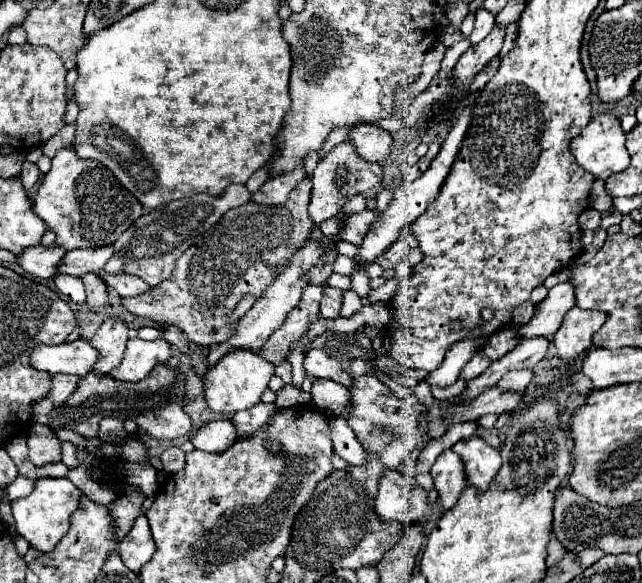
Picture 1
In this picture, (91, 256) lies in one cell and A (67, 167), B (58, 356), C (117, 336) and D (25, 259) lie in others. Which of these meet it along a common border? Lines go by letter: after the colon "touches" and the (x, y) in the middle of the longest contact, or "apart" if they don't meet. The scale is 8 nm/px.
A: touches (89, 247)
B: apart
C: apart
D: touches (59, 262)

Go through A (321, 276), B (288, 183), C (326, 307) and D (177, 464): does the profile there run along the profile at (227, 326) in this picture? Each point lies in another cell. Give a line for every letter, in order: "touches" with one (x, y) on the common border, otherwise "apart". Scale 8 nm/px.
A: apart
B: touches (278, 204)
C: apart
D: apart

